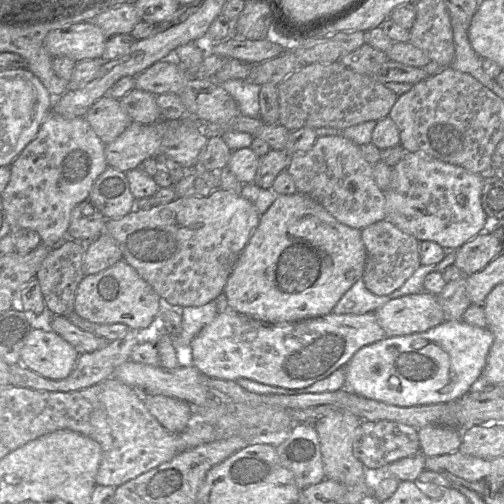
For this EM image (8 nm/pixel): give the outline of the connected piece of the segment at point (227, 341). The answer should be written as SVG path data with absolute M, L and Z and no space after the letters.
M227 309L205 326L191 343L192 364L204 375L236 381L247 378L287 389L306 388L340 367L362 347L386 338L374 313L330 313L296 322L269 324Z

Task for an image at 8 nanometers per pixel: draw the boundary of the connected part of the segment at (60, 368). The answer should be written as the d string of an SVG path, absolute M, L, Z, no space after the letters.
M39 322L38 325L26 338L20 351L20 363L47 379L66 378L80 354L60 335Z

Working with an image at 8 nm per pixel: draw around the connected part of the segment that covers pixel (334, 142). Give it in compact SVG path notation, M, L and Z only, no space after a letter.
M318 137L308 151L291 155L287 171L298 193L315 199L342 224L361 231L385 220L385 193L374 180L373 165L363 158L360 146L347 138Z

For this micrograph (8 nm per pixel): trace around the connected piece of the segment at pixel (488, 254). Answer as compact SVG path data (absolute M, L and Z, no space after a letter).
M479 234L456 250L456 265L464 276L482 270L501 254L499 239L495 234Z

